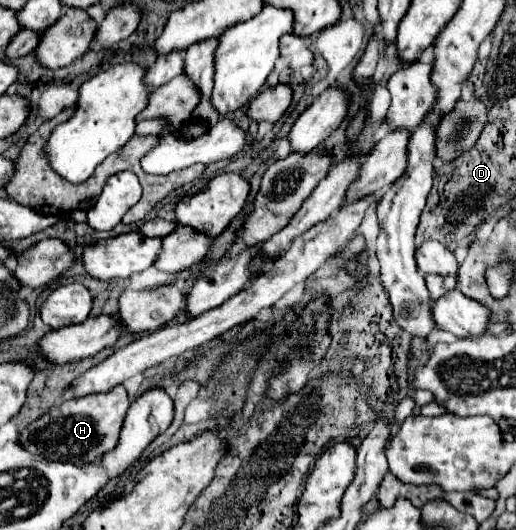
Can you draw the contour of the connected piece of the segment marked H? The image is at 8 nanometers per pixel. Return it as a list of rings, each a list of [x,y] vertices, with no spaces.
[[[115,385],[111,391],[85,395],[73,401],[63,401],[61,405],[49,409],[39,419],[29,423],[21,435],[19,445],[31,453],[49,457],[49,461],[63,461],[63,463],[95,463],[103,457],[103,453],[111,451],[117,445],[119,431],[129,409],[131,401],[123,385]]]

